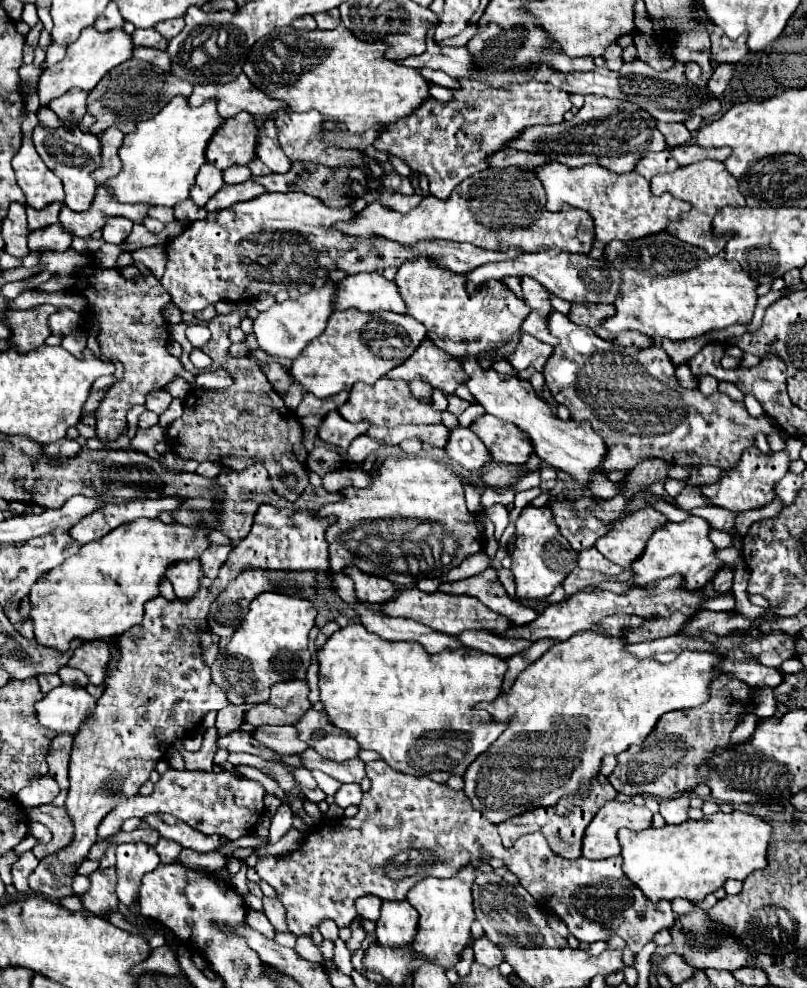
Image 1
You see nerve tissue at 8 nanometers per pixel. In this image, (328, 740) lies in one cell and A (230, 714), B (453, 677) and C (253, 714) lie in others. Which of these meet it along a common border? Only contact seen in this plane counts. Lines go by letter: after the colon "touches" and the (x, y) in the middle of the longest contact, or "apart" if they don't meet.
A: apart
B: touches (341, 729)
C: touches (301, 716)

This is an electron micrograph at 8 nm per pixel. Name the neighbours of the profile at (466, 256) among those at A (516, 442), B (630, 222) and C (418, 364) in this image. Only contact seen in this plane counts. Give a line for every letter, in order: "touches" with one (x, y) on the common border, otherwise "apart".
A: apart
B: apart
C: apart

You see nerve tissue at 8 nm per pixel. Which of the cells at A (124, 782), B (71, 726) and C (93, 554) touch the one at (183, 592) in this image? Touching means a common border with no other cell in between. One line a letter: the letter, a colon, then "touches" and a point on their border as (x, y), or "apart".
A: touches (185, 598)
B: apart
C: touches (178, 561)

